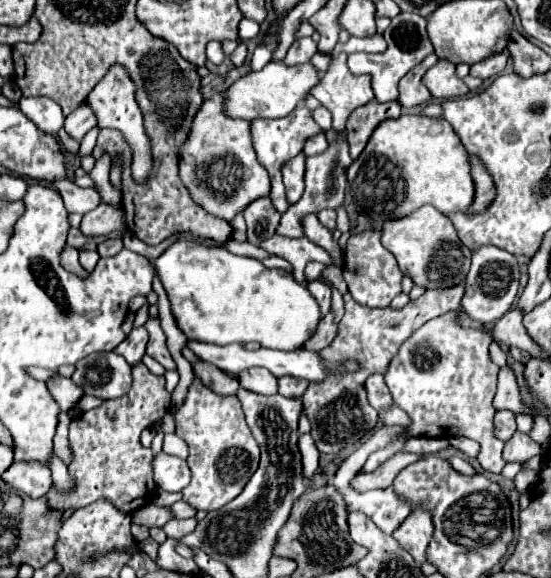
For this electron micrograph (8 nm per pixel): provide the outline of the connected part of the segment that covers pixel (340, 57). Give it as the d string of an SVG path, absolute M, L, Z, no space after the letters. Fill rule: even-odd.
M339 52L337 56L331 58L325 76L319 80L317 86L313 86L311 94L331 112L335 132L345 128L351 110L375 98L375 92L371 88L371 78L367 74L353 76L347 68L345 52Z

